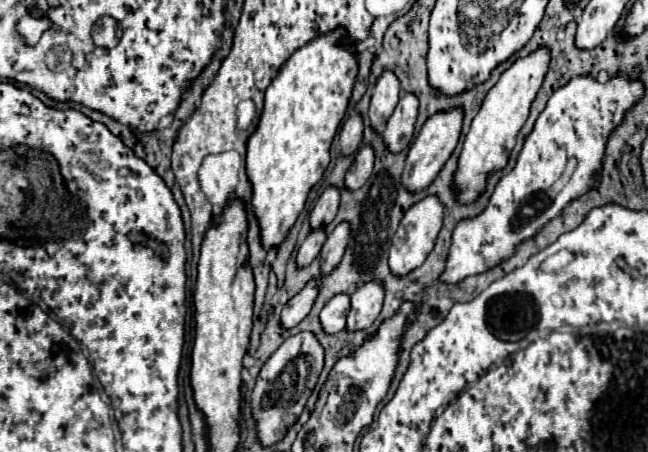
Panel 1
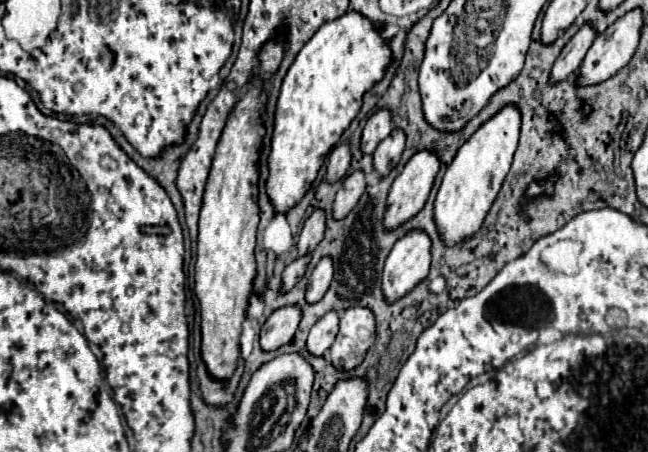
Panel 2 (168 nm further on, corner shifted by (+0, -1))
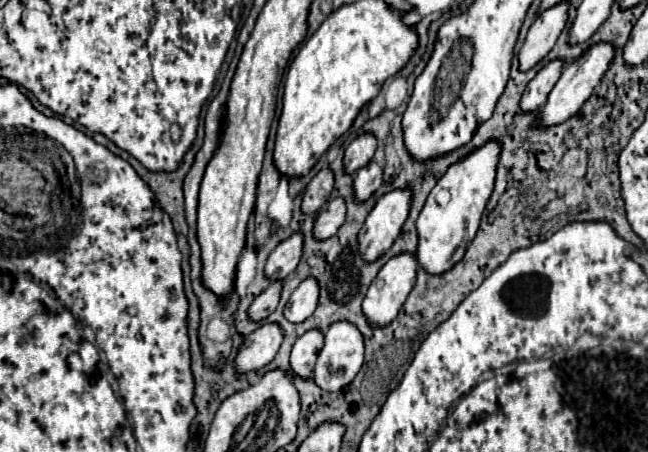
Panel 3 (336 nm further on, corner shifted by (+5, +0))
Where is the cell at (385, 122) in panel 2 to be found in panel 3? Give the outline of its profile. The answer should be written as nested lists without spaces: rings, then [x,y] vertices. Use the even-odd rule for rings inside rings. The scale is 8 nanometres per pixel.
[[[361,135],[357,137],[347,149],[345,149],[345,157],[343,157],[343,167],[347,175],[355,175],[361,167],[365,167],[371,159],[373,153],[377,149],[377,139],[369,137],[369,135]]]

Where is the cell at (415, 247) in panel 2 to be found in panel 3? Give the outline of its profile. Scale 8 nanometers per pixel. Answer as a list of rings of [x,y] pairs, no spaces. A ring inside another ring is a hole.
[[[403,253],[387,261],[363,299],[363,315],[375,329],[387,327],[403,307],[409,289],[413,289],[417,261],[413,255]]]

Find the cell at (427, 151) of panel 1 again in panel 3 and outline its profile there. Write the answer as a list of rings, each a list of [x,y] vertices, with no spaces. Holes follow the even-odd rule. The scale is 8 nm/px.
[[[399,189],[393,193],[385,193],[377,201],[357,239],[359,253],[367,263],[373,263],[383,257],[393,245],[393,241],[399,237],[401,225],[409,215],[409,201],[409,193]]]

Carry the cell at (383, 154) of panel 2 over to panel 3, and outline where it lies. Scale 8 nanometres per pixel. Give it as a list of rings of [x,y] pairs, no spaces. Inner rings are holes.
[[[369,163],[363,169],[359,169],[353,177],[353,191],[355,191],[355,201],[363,203],[367,201],[379,187],[383,181],[383,173],[381,173],[381,165],[377,163]]]

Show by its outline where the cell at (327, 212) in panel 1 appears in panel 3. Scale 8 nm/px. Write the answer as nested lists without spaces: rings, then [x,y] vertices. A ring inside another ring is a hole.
[[[293,233],[289,239],[281,241],[267,257],[265,277],[269,281],[281,281],[287,275],[291,275],[301,261],[301,249],[303,249],[301,233]]]

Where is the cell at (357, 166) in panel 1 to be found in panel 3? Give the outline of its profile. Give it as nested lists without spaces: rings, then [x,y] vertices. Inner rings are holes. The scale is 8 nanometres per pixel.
[[[339,197],[327,201],[327,207],[321,209],[321,213],[315,219],[313,237],[317,241],[333,237],[337,233],[337,229],[343,225],[343,221],[345,221],[345,203]]]

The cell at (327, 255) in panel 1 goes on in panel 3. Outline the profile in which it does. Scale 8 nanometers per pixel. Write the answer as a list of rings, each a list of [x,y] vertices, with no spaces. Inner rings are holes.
[[[309,277],[293,291],[289,303],[283,309],[285,319],[289,323],[303,323],[313,315],[317,307],[317,299],[319,299],[319,285],[317,281],[313,281],[313,277]]]

